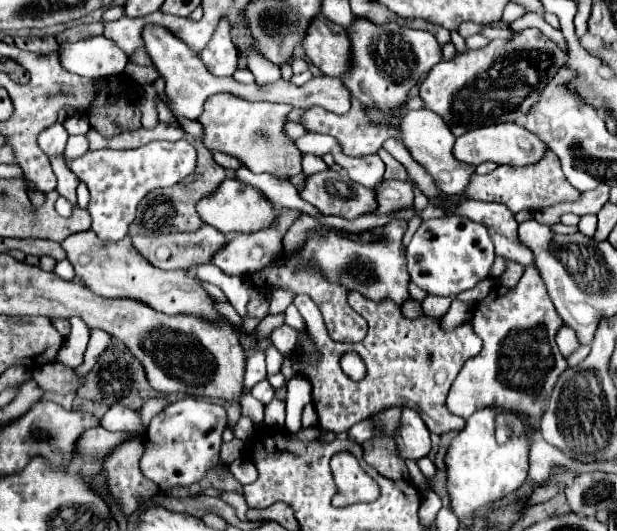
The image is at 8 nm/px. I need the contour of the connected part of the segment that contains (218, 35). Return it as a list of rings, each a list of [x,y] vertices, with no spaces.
[[[222,18],[214,31],[212,41],[200,53],[206,69],[216,77],[232,75],[236,67],[236,47],[230,36],[230,25],[226,18]]]

